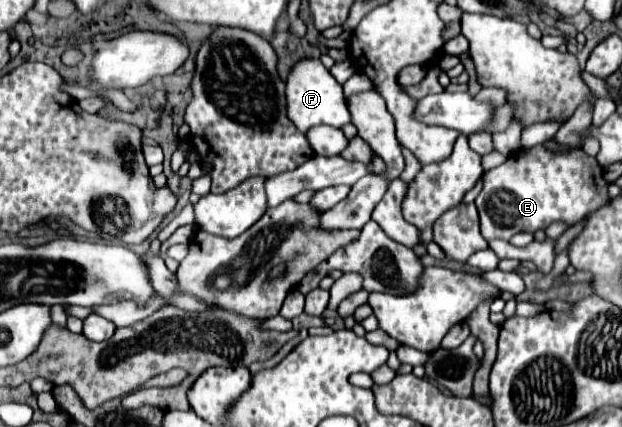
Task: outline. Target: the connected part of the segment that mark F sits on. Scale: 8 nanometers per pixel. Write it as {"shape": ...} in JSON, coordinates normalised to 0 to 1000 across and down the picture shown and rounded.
{"shape":[[[486,138],[469,157],[466,180],[460,190],[460,227],[463,227],[463,274],[486,311],[495,311],[508,293],[531,293],[550,302],[556,288],[566,283],[556,232],[550,222],[550,199],[514,148],[514,138]]]}

